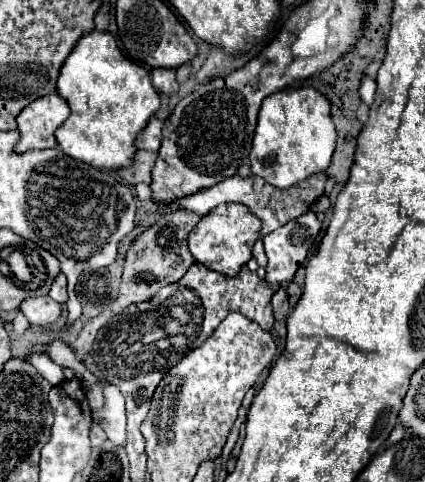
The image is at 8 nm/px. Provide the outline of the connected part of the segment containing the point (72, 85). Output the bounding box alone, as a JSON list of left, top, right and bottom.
[55,31,161,171]

